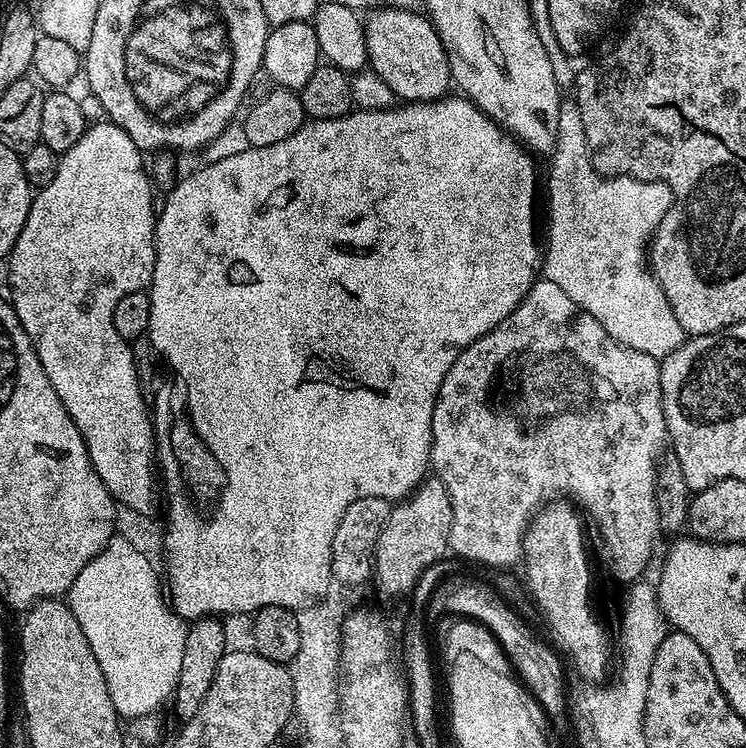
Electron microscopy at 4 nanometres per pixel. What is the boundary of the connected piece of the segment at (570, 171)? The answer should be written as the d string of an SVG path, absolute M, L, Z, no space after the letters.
M572 98L565 99L558 110L558 134L550 159L552 159L552 169L548 172L548 249L542 252L543 279L554 282L554 286L561 288L566 298L570 298L570 302L577 304L582 312L598 318L598 322L602 322L602 330L606 330L606 334L610 334L610 338L614 338L624 348L633 348L642 354L650 354L657 358L668 356L671 352L672 355L679 353L680 347L684 345L686 333L678 318L674 318L674 310L670 310L670 302L666 302L666 294L662 294L660 283L652 276L648 253L650 241L656 235L656 228L664 223L666 214L672 209L674 197L671 186L662 183L661 180L636 180L632 176L611 178L601 176L599 170L592 164L590 146L586 142L586 130L582 127L582 110L578 110L576 101Z

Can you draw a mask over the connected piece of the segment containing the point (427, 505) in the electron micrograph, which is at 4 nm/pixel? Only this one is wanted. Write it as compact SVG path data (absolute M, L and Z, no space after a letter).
M425 478L421 484L412 489L410 496L405 496L393 507L388 520L384 524L382 534L376 547L376 566L374 569L374 584L377 584L388 596L404 596L420 580L420 575L427 568L432 568L444 555L449 555L448 539L452 525L452 507L450 494L446 486L435 478Z

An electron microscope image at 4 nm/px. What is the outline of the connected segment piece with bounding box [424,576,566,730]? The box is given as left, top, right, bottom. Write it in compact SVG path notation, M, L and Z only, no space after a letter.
M454 576L439 584L424 612L429 621L436 620L446 615L447 612L478 620L485 627L483 629L503 649L517 679L520 680L531 699L534 702L536 700L544 708L553 726L558 730L565 726L566 696L562 668L557 656L530 632L531 627L504 604L487 583L481 582L480 584L462 576Z

